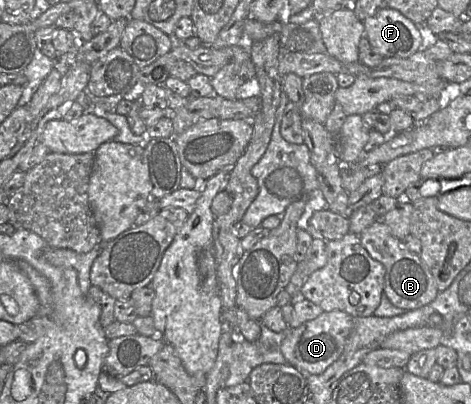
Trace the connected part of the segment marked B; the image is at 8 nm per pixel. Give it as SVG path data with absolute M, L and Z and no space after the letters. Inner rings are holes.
M376 220L359 236L370 256L384 265L384 294L394 306L410 311L423 307L436 298L439 291L426 264L419 255L410 252L403 242L392 234L383 220Z

